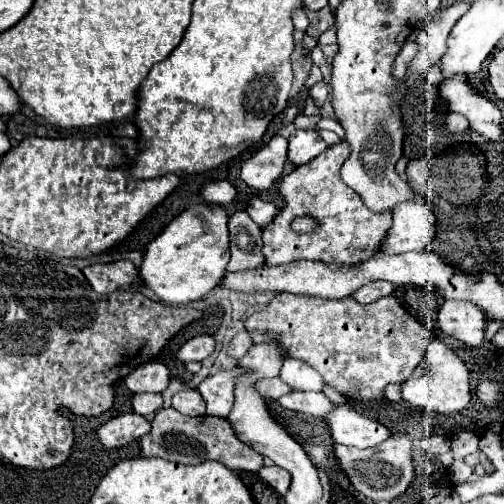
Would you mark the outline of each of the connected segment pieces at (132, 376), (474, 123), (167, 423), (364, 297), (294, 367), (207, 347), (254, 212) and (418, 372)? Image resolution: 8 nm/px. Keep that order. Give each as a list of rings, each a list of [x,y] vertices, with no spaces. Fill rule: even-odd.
[[[150,360],[146,364],[136,366],[126,378],[124,384],[130,392],[142,394],[142,392],[162,392],[170,382],[170,372],[164,364]]]
[[[456,74],[456,78],[444,80],[440,94],[452,112],[460,112],[470,120],[470,128],[478,130],[492,142],[500,140],[502,116],[498,106],[476,94],[476,90],[466,82],[466,76]]]
[[[160,408],[152,420],[152,432],[140,440],[144,456],[160,456],[164,460],[174,460],[182,464],[200,464],[204,460],[216,460],[232,470],[258,472],[262,466],[262,456],[248,444],[240,442],[230,422],[214,416],[182,416],[174,408]]]
[[[370,282],[368,286],[362,286],[362,290],[356,290],[356,294],[352,294],[350,298],[354,298],[360,304],[368,304],[368,302],[374,302],[392,292],[394,292],[392,282]]]
[[[294,358],[284,360],[278,378],[296,391],[320,392],[324,388],[322,376],[312,366],[308,366],[306,362],[300,362]]]
[[[204,334],[204,336],[194,336],[190,338],[178,352],[176,352],[176,358],[180,362],[192,362],[192,360],[198,360],[202,362],[204,358],[208,358],[210,354],[214,352],[214,338]]]
[[[254,198],[254,200],[248,204],[246,212],[248,212],[248,216],[250,216],[260,228],[264,228],[268,222],[272,222],[272,218],[276,216],[278,210],[276,210],[274,204],[264,202],[264,200],[260,200],[260,198]]]
[[[432,340],[428,344],[424,360],[418,364],[418,368],[412,372],[412,376],[402,384],[402,398],[406,402],[410,402],[412,406],[434,410],[434,412],[440,412],[440,414],[456,414],[462,408],[466,408],[468,402],[471,401],[468,369],[464,366],[464,362],[460,358],[448,358],[448,356],[456,356],[454,350],[450,350],[440,340]],[[420,394],[424,398],[420,398]]]

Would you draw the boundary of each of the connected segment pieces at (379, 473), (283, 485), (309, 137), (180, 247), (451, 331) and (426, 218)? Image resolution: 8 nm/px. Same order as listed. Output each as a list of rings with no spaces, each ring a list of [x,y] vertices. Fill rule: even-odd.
[[[392,434],[388,440],[384,440],[380,446],[374,446],[370,450],[360,450],[352,446],[340,446],[334,444],[334,456],[338,468],[346,474],[350,484],[364,494],[366,498],[380,502],[380,500],[396,500],[402,496],[408,488],[408,484],[414,478],[414,466],[412,466],[412,442],[406,434]],[[388,464],[388,466],[382,466]]]
[[[270,466],[270,468],[262,468],[260,472],[260,478],[264,480],[264,482],[268,482],[280,496],[284,496],[286,492],[288,492],[288,488],[290,488],[290,474],[286,472],[286,470],[282,470],[282,468],[278,468],[278,466]]]
[[[296,130],[290,136],[288,162],[292,162],[294,166],[302,166],[302,164],[314,160],[326,148],[328,148],[326,142],[316,134],[316,130]]]
[[[198,204],[174,218],[160,236],[146,246],[146,256],[140,266],[144,286],[168,306],[186,306],[200,302],[224,278],[228,252],[228,216],[224,208]]]
[[[446,300],[438,310],[440,330],[466,346],[480,346],[484,340],[484,314],[476,304],[464,300]]]
[[[414,194],[408,202],[400,202],[394,210],[394,224],[382,242],[382,252],[402,254],[408,250],[426,250],[436,238],[436,218],[422,200]]]

